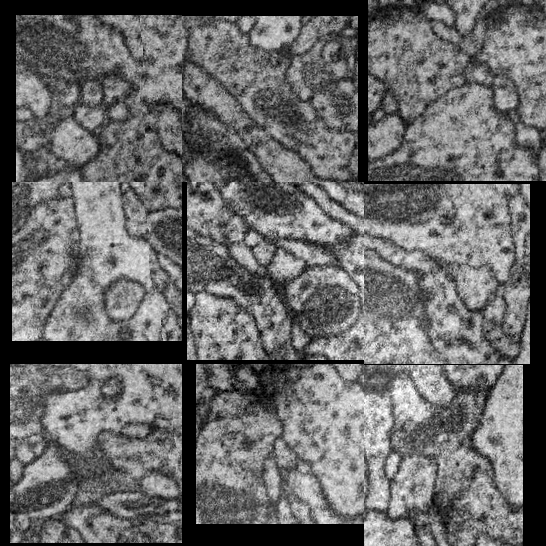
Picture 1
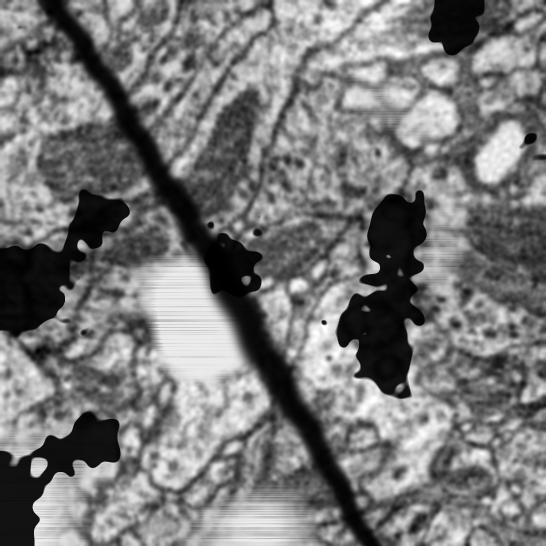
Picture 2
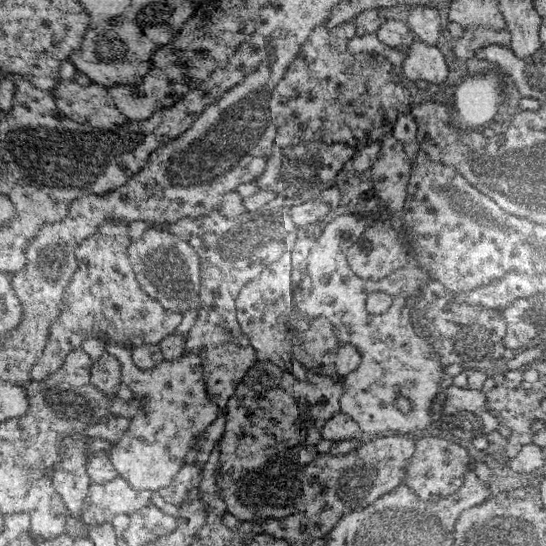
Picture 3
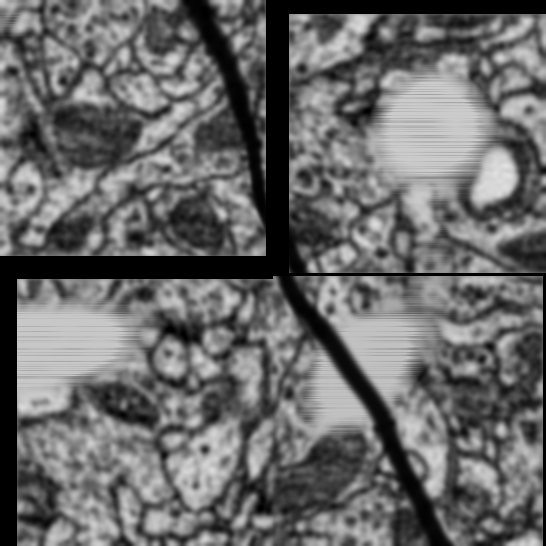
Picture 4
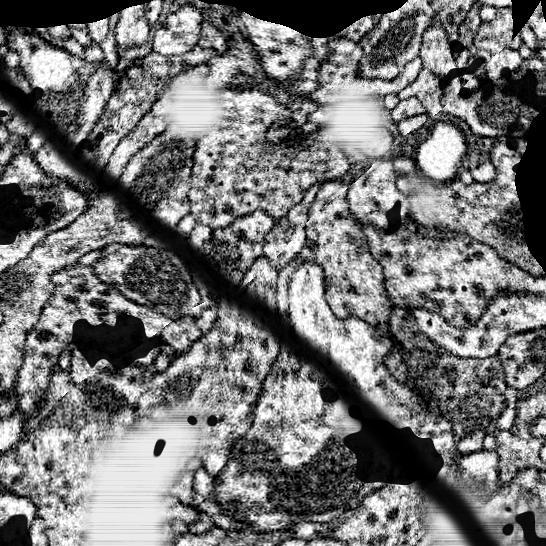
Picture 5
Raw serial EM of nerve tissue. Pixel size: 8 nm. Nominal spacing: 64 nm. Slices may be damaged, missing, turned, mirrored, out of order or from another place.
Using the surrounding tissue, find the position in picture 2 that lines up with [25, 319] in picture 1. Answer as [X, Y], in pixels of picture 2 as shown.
[475, 336]

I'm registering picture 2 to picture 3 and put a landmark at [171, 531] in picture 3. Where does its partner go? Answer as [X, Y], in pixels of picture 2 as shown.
[186, 531]

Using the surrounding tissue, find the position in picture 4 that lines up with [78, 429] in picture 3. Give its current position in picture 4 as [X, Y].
[129, 433]

